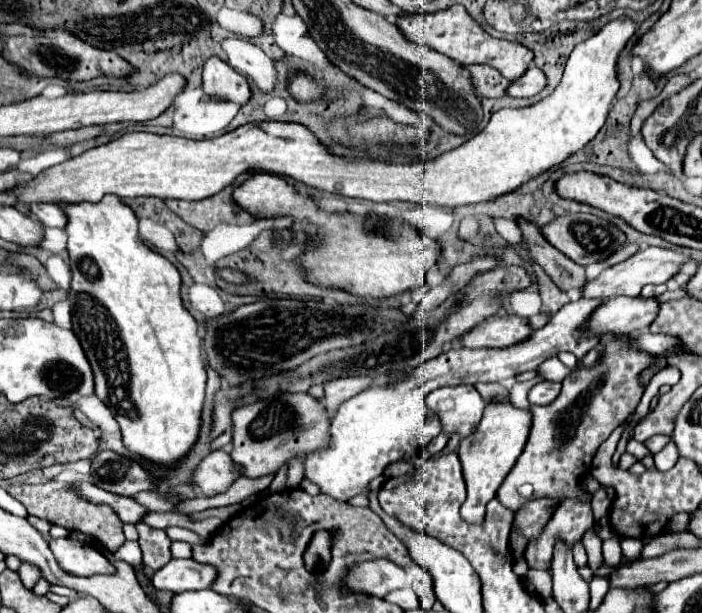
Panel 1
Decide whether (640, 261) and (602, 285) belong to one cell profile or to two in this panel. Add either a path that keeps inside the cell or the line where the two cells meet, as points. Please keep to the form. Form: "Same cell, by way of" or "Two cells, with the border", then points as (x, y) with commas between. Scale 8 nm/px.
Same cell, by way of (623, 276)

